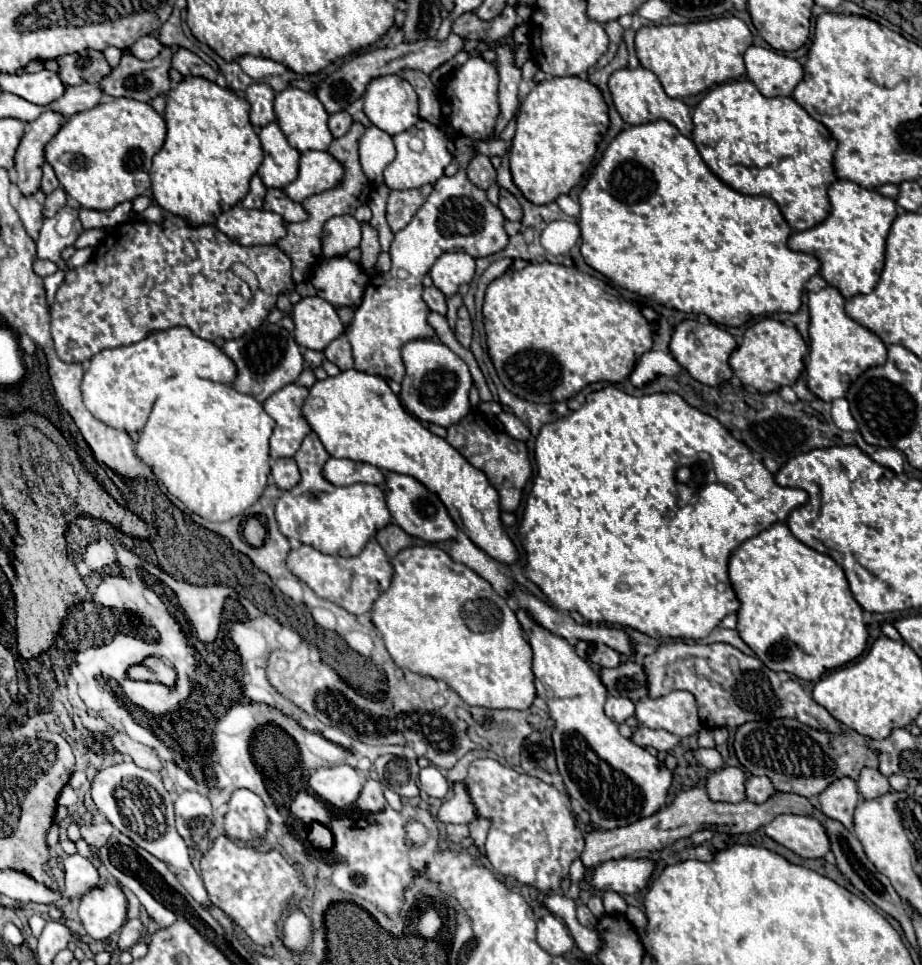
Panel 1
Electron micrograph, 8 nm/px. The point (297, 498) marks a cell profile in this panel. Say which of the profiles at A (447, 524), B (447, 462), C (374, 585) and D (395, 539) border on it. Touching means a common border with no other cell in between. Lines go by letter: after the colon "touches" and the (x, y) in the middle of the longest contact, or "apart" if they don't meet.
A: touches (386, 504)
B: touches (321, 442)
C: touches (338, 556)
D: touches (380, 527)

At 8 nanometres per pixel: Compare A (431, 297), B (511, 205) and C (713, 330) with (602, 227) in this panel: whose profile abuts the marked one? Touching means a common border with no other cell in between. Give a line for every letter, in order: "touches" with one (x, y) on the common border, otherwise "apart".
A: apart
B: apart
C: touches (713, 322)

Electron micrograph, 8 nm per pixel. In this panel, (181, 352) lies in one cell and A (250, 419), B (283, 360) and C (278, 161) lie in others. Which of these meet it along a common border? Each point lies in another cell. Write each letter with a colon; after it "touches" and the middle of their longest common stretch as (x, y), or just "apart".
A: touches (177, 368)
B: touches (230, 360)
C: apart

